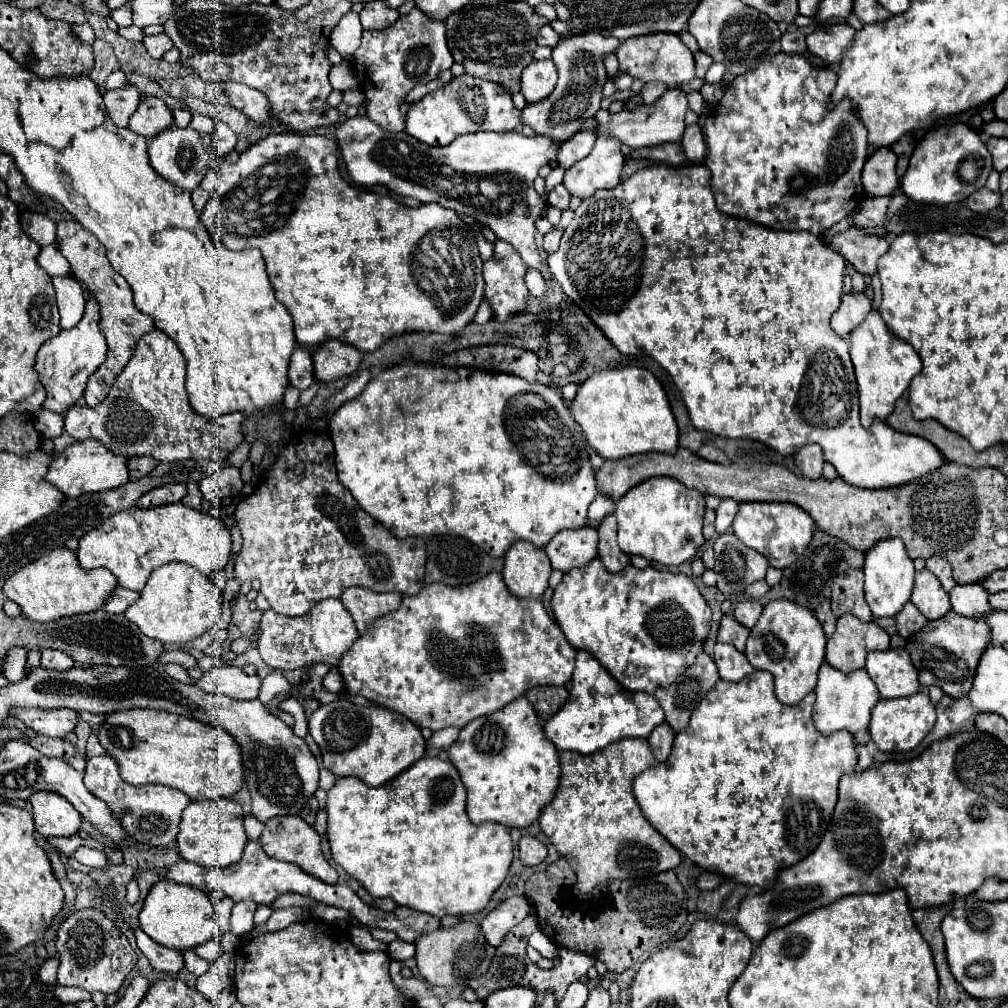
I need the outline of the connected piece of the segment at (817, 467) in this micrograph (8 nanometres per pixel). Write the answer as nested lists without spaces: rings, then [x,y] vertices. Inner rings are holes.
[[[805,445],[795,455],[795,465],[801,469],[805,479],[819,479],[823,469],[823,451],[819,445]]]

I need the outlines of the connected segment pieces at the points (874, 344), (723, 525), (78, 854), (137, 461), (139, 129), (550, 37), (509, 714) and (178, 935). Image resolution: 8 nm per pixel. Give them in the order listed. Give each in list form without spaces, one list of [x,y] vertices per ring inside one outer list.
[[[871,309],[865,321],[849,333],[849,343],[849,353],[859,385],[861,425],[869,427],[873,419],[887,419],[887,415],[895,407],[895,401],[909,387],[911,379],[921,371],[921,359],[909,343],[901,341],[899,337],[893,337],[889,327],[881,319],[879,309]]]
[[[723,499],[723,501],[719,503],[719,507],[715,509],[715,515],[717,515],[717,519],[715,519],[715,531],[717,531],[719,535],[725,533],[725,531],[731,527],[731,523],[733,523],[733,519],[735,519],[735,515],[737,515],[737,507],[739,507],[737,501],[733,501],[733,499]]]
[[[79,847],[75,853],[73,853],[73,857],[79,861],[79,863],[83,863],[83,865],[87,865],[87,867],[103,867],[103,865],[107,865],[107,853],[105,851],[101,851],[101,849],[91,849],[91,847]]]
[[[133,457],[127,461],[127,469],[129,469],[129,481],[145,477],[149,471],[153,471],[157,467],[157,461],[151,457]]]
[[[143,97],[137,111],[129,119],[129,129],[151,139],[165,127],[173,125],[173,113],[159,97]]]
[[[543,25],[543,27],[541,27],[541,31],[539,31],[539,35],[537,35],[537,43],[539,43],[539,45],[553,47],[553,45],[559,43],[559,41],[561,41],[561,35],[555,33],[551,25]]]
[[[525,697],[515,699],[503,709],[485,717],[477,717],[465,725],[457,741],[449,747],[449,761],[457,767],[463,785],[467,787],[467,815],[475,825],[495,821],[505,827],[529,827],[539,817],[541,807],[553,799],[561,773],[559,753],[553,743],[545,739],[543,725]]]
[[[163,879],[149,889],[149,895],[145,897],[143,909],[139,913],[139,925],[151,939],[161,943],[163,947],[187,951],[195,949],[197,945],[203,945],[209,939],[219,937],[219,929],[213,915],[215,915],[213,901],[209,899],[207,893],[199,891],[197,887],[179,885]]]

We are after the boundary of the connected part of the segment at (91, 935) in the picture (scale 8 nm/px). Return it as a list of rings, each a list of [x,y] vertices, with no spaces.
[[[95,907],[71,913],[61,923],[55,941],[57,955],[59,955],[57,985],[79,987],[89,993],[101,991],[103,995],[115,995],[123,983],[123,977],[129,975],[129,971],[133,969],[133,961],[137,959],[129,941],[125,941],[123,935],[125,933],[119,927],[115,927],[115,923],[107,915],[103,915],[103,911]]]

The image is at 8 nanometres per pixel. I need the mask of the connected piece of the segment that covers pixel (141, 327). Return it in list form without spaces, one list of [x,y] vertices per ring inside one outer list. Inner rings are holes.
[[[61,221],[57,225],[57,247],[61,249],[63,257],[71,263],[71,275],[79,283],[83,283],[89,293],[97,295],[97,299],[101,303],[101,329],[105,333],[109,351],[107,351],[107,361],[89,377],[89,383],[85,389],[87,405],[95,407],[97,403],[101,403],[101,399],[105,399],[115,377],[123,371],[125,363],[131,359],[137,339],[141,339],[141,335],[147,335],[149,331],[153,331],[155,325],[153,325],[153,319],[149,319],[147,315],[137,311],[137,307],[133,305],[133,293],[131,293],[129,283],[117,271],[113,271],[103,245],[97,239],[93,239],[93,235],[89,235],[89,231],[81,227],[81,223]]]

